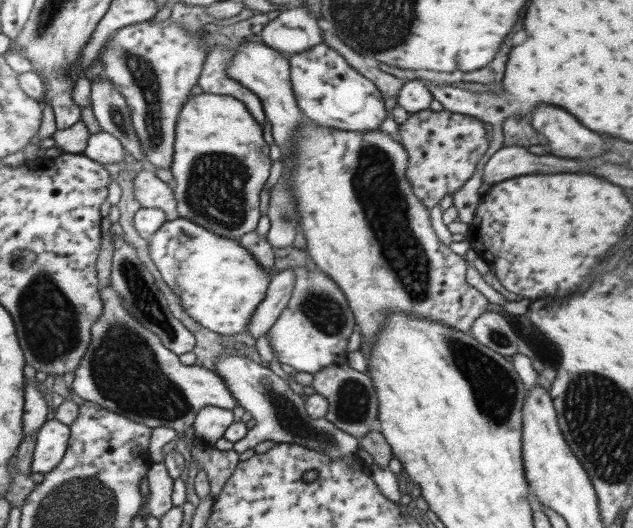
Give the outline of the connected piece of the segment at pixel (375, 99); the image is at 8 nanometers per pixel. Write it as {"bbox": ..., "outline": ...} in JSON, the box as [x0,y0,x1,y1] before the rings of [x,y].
{"bbox":[288,43,389,133],"outline":[[[321,43],[288,56],[288,60],[297,105],[317,125],[341,131],[369,133],[377,131],[383,119],[389,115],[377,85],[352,68],[335,48]]]}

